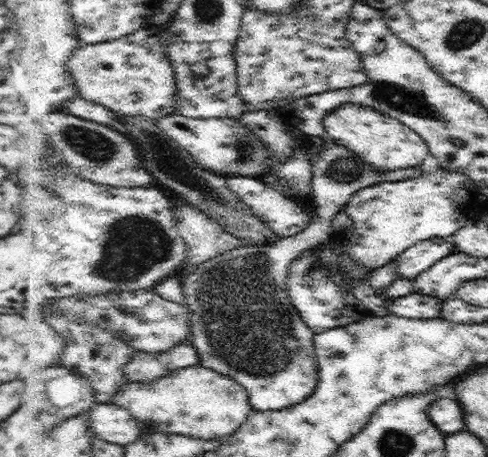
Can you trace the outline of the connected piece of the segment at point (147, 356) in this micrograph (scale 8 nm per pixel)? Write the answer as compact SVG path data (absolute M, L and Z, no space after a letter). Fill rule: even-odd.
M191 340L180 342L169 352L147 352L136 348L135 352L136 358L128 366L130 382L153 382L176 370L203 364L198 348Z

